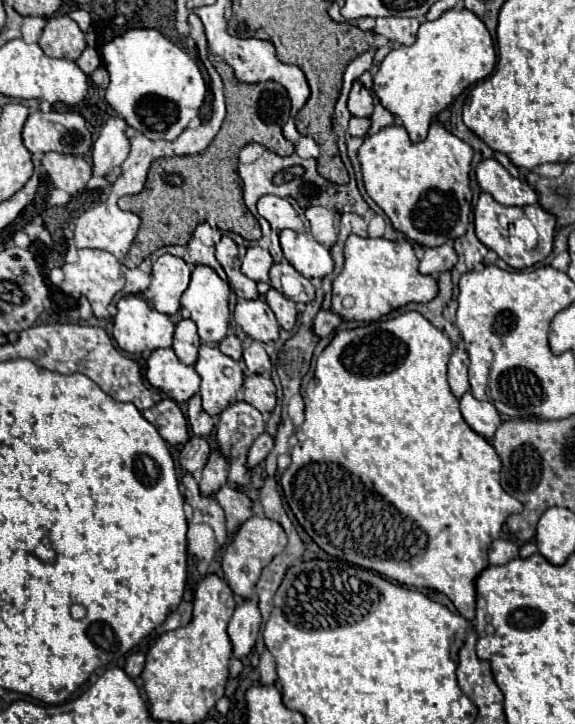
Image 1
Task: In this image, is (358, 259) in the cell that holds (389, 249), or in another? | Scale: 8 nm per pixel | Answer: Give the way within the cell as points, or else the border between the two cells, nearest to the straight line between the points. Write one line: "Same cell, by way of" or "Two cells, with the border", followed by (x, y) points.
Same cell, by way of (374, 252)

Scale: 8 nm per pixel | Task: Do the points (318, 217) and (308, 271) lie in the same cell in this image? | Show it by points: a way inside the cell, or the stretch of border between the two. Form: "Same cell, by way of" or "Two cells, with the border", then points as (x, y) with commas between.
Two cells, with the border (305, 216), (305, 218), (309, 220), (309, 224), (311, 224), (311, 234), (315, 237), (315, 240), (323, 244), (325, 248), (330, 249)

